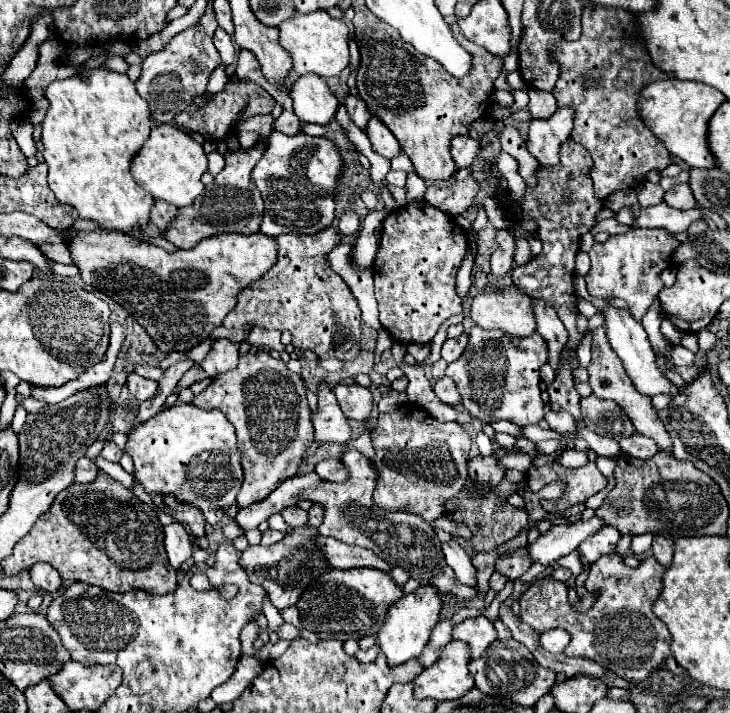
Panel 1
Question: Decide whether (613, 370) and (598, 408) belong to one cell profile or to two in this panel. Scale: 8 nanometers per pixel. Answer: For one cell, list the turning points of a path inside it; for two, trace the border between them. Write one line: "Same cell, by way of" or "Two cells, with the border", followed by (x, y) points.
Two cells, with the border (593, 394), (602, 399), (618, 403), (634, 424), (637, 434)

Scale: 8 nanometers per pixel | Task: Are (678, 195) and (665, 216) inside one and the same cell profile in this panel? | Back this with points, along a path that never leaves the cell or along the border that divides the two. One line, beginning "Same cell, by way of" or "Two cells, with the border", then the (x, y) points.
Two cells, with the border (664, 202), (666, 202), (670, 207), (674, 207), (674, 209), (681, 210), (692, 209), (692, 207), (695, 207), (697, 204)

